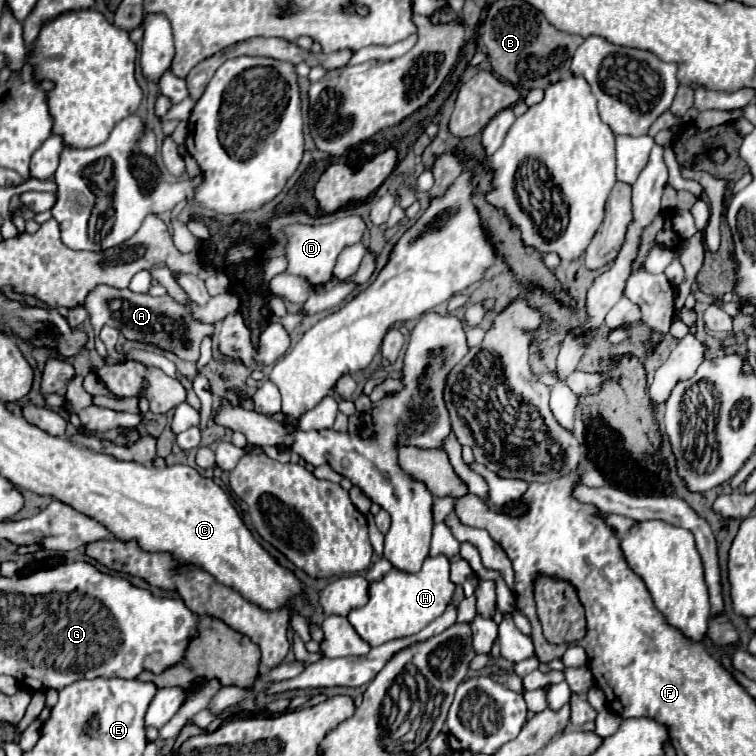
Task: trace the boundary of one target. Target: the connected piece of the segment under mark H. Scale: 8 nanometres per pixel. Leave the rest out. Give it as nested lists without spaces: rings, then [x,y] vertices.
[[[428,556],[424,566],[416,574],[400,572],[392,568],[382,580],[370,584],[370,600],[364,608],[356,608],[348,614],[354,630],[370,646],[380,646],[384,642],[406,638],[418,634],[432,620],[444,614],[446,606],[452,602],[456,586],[450,580],[450,562],[446,556]]]

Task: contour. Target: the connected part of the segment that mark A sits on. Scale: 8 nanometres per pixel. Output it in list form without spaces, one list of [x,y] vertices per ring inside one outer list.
[[[100,284],[100,288],[94,288],[92,292],[88,292],[88,296],[84,300],[84,308],[88,312],[94,332],[100,332],[102,326],[114,326],[126,336],[126,340],[154,344],[158,348],[174,352],[182,360],[190,360],[190,362],[198,360],[202,338],[214,334],[214,324],[196,322],[186,312],[184,304],[178,304],[168,294],[154,298],[148,294],[136,294],[128,288],[112,288],[112,286]]]

